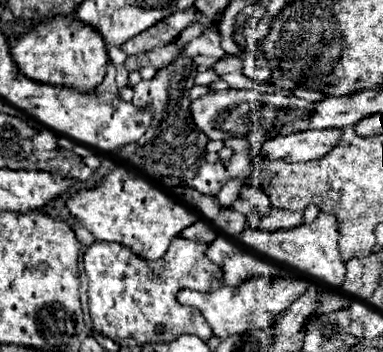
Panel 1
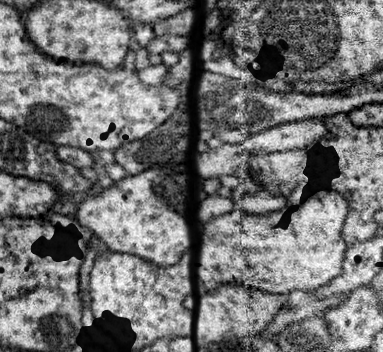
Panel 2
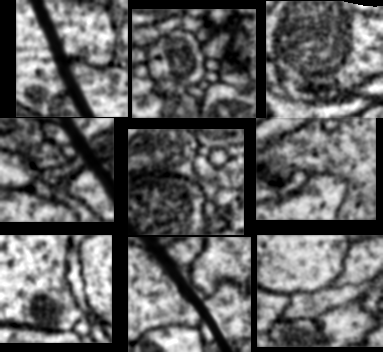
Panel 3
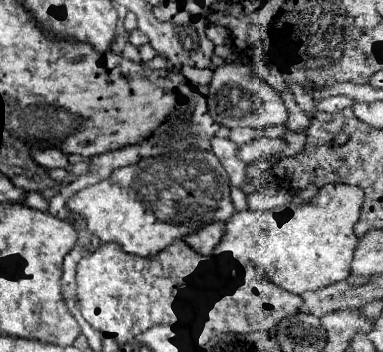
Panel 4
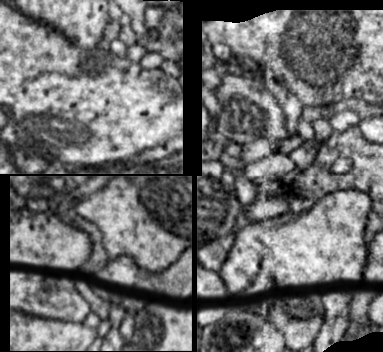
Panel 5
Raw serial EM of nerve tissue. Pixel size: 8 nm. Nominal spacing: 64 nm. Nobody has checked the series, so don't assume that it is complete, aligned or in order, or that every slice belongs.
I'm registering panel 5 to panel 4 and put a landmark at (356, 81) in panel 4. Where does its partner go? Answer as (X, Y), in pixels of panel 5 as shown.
(366, 97)

